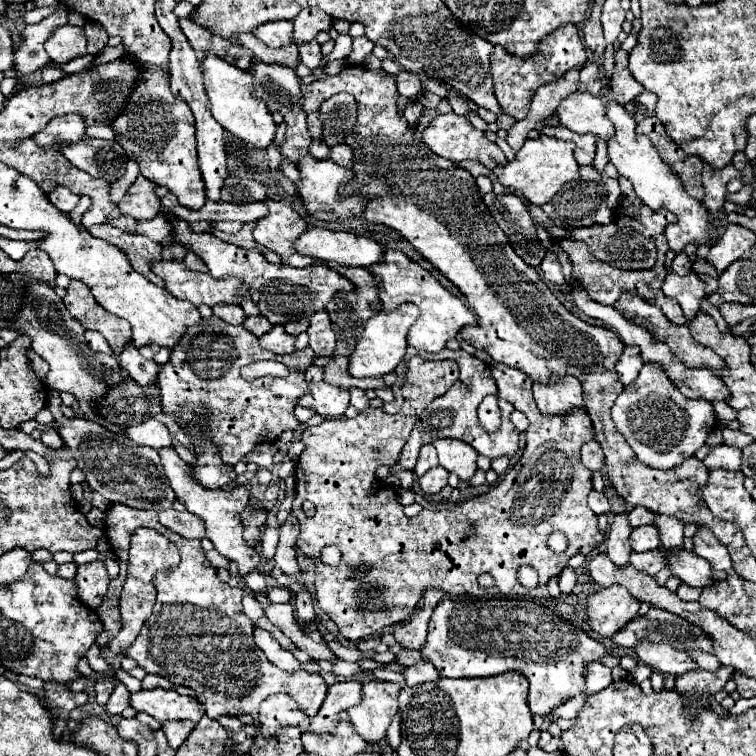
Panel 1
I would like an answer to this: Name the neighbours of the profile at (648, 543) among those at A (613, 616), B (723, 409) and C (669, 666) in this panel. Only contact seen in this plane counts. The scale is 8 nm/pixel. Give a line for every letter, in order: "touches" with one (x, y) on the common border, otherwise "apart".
A: apart
B: apart
C: apart

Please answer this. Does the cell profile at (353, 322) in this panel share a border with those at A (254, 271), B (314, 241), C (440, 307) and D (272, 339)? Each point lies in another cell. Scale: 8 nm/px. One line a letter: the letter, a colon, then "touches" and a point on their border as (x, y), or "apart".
A: touches (341, 293)
B: touches (354, 266)
C: touches (375, 286)
D: apart

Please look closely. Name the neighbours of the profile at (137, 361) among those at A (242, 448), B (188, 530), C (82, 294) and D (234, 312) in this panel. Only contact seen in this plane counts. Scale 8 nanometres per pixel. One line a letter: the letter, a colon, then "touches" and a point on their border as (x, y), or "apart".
A: touches (157, 375)
B: apart
C: touches (123, 349)
D: apart

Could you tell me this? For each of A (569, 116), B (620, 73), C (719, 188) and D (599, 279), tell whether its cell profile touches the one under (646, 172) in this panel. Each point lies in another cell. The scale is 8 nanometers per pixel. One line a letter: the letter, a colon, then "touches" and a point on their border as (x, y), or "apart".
A: touches (610, 121)
B: touches (618, 102)
C: touches (706, 208)
D: touches (666, 240)

